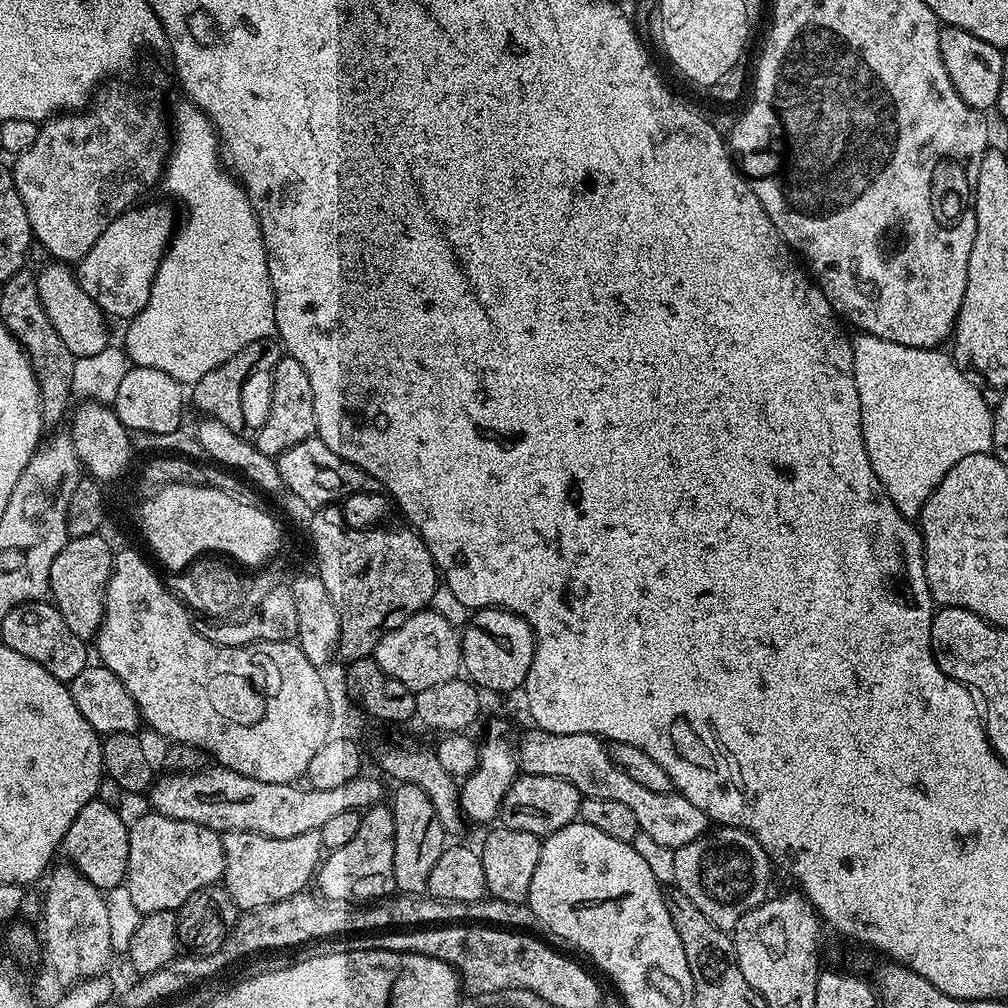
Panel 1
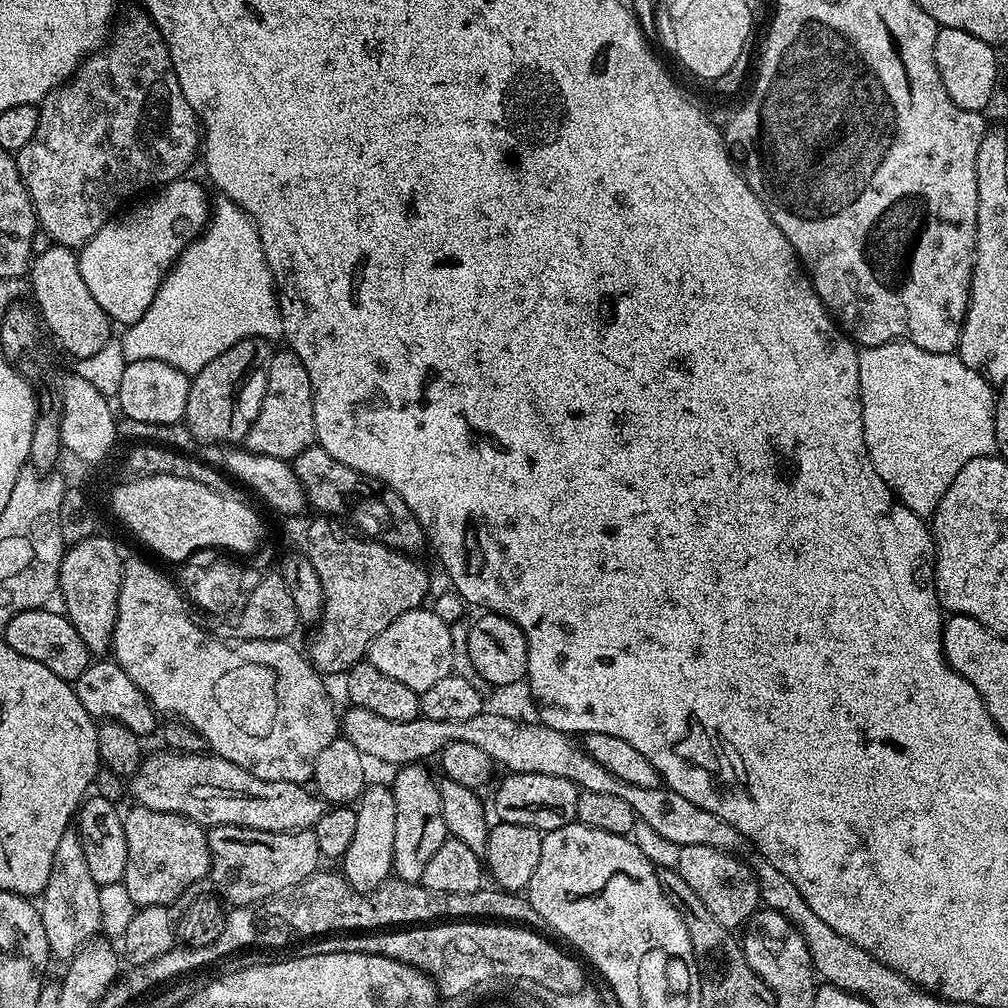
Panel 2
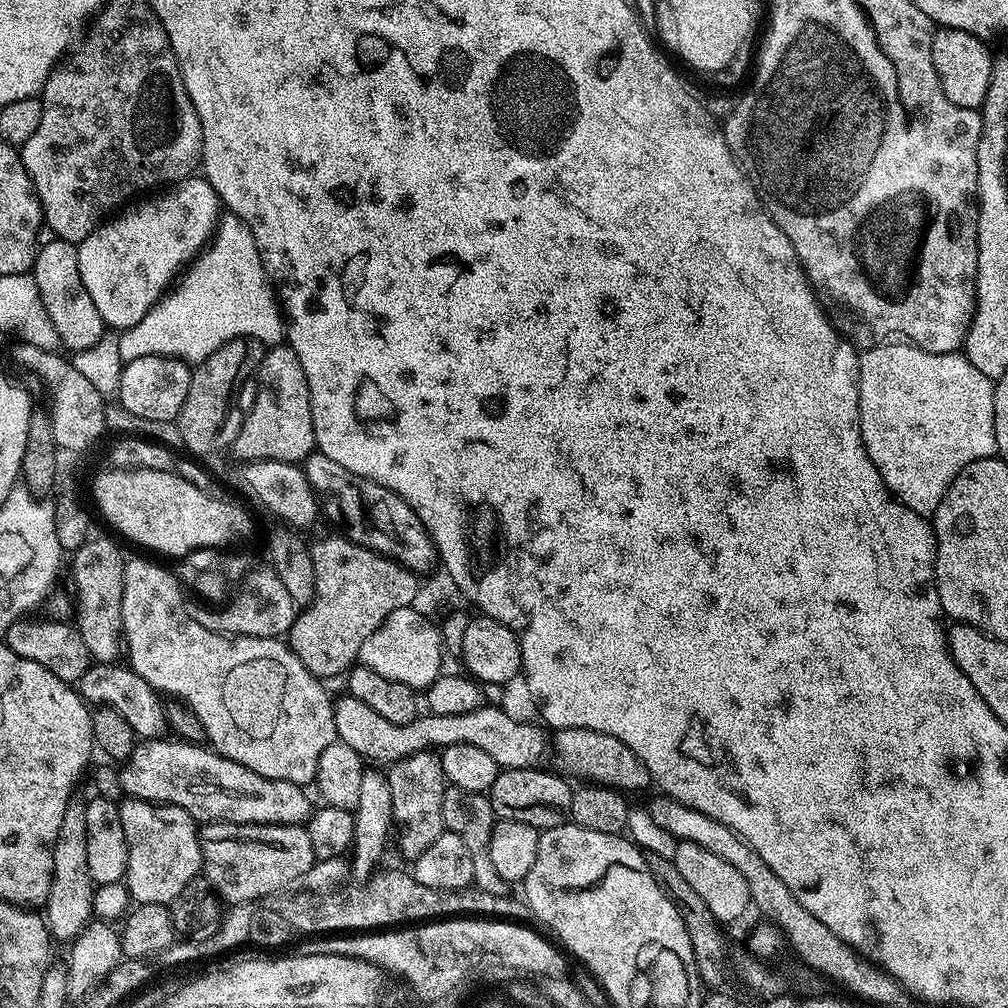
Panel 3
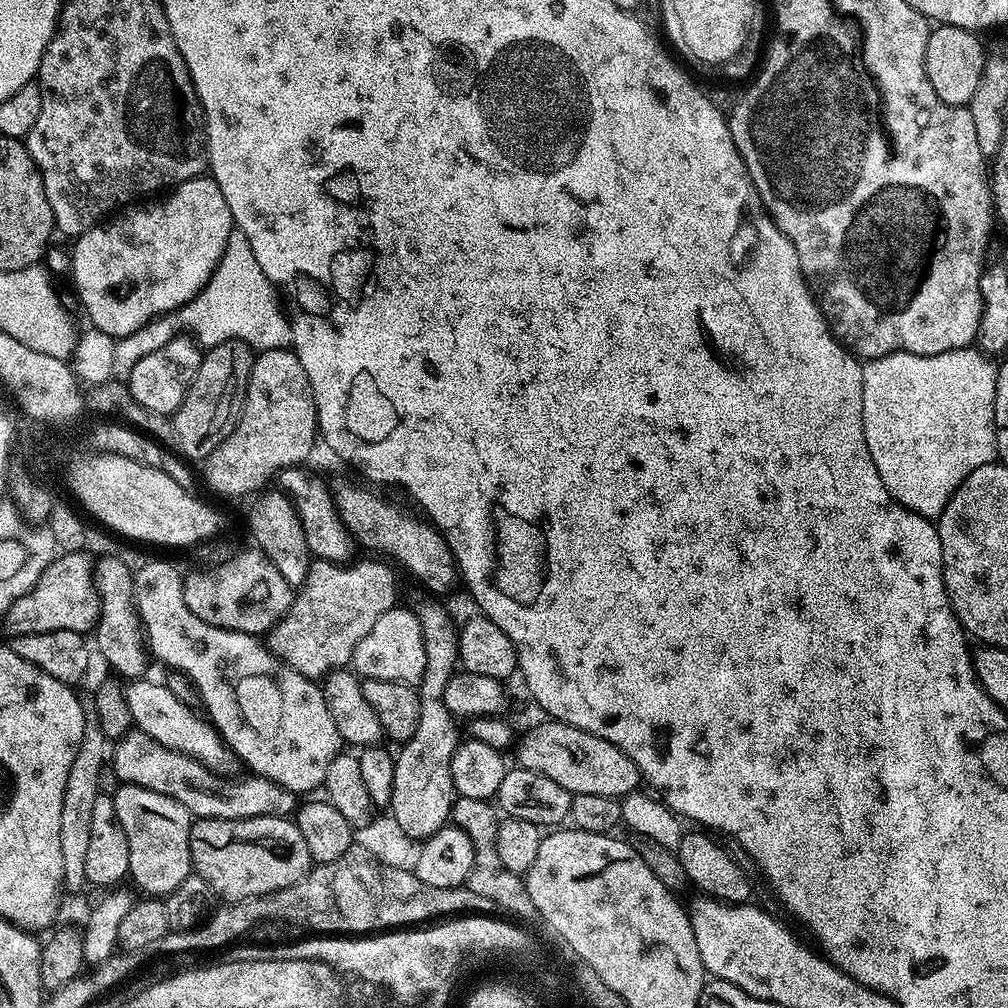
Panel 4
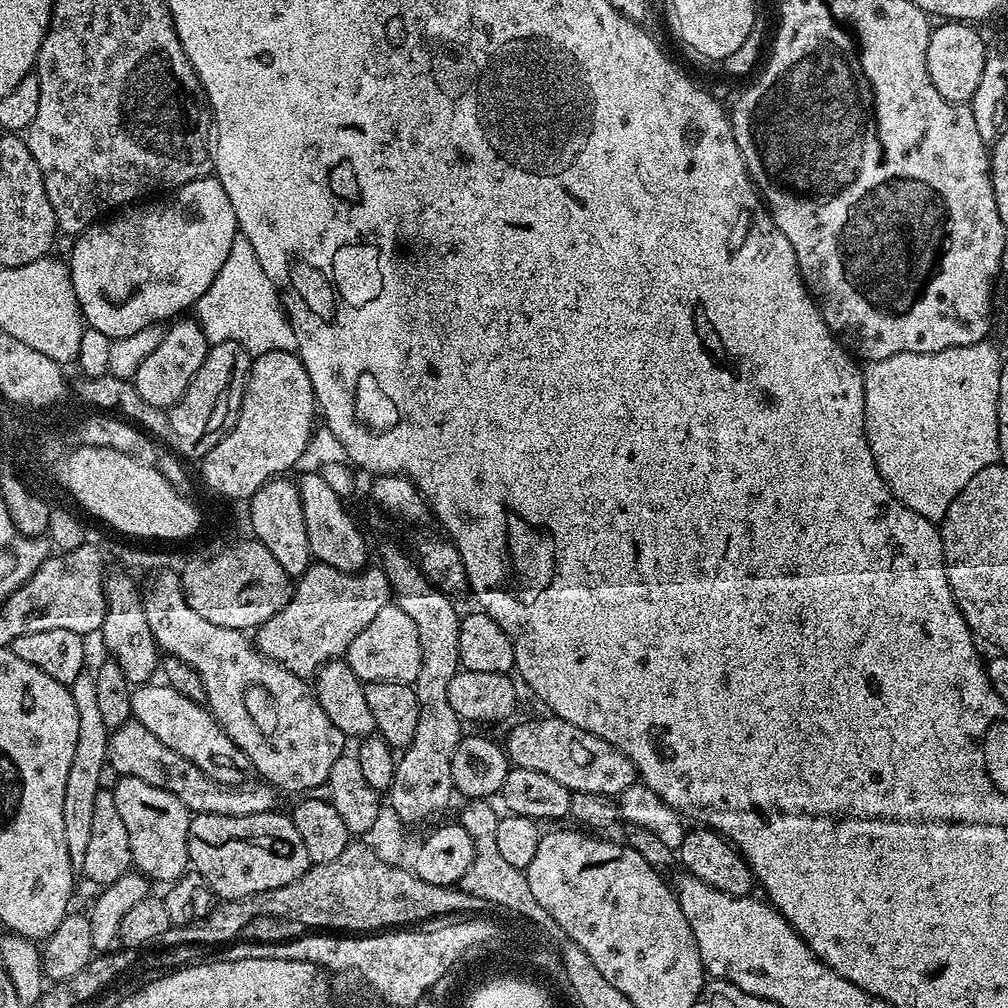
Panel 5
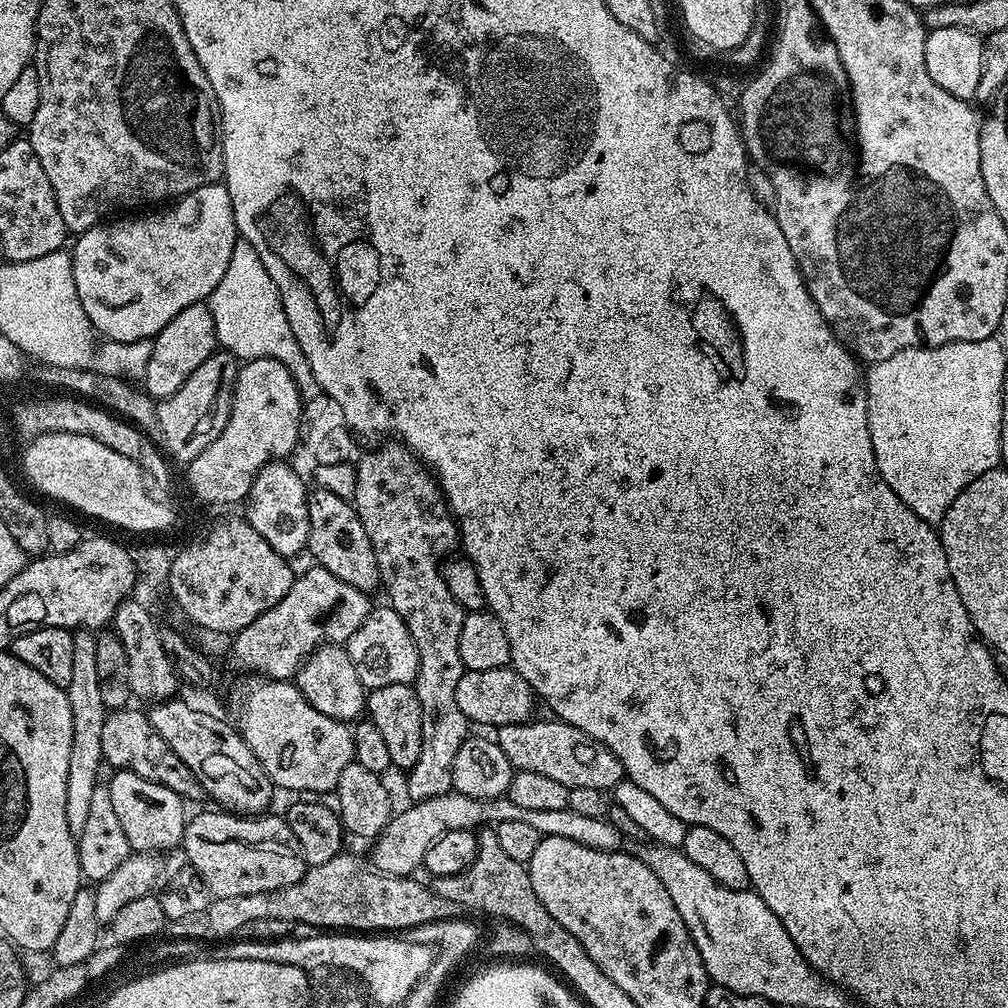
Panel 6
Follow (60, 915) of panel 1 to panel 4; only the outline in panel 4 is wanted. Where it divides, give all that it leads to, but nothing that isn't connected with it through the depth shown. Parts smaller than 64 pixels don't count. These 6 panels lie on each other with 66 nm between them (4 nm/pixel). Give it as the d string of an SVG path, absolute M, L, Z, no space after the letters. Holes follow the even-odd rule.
M95 722L85 723L82 746L70 762L70 778L66 778L66 794L62 794L62 878L67 891L76 892L86 884L86 849L90 843L90 822L94 815L94 802L100 797L98 774L106 762L106 741Z

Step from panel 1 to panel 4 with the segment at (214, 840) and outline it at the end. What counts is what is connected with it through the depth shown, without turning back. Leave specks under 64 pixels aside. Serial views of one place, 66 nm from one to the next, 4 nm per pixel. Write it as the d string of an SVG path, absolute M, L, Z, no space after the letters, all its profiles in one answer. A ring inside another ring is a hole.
M121 784L111 798L118 822L122 822L122 830L126 830L126 846L130 846L130 880L149 897L168 897L194 872L190 854L192 813L186 810L186 806L174 802L174 798L166 798L166 794L133 784Z

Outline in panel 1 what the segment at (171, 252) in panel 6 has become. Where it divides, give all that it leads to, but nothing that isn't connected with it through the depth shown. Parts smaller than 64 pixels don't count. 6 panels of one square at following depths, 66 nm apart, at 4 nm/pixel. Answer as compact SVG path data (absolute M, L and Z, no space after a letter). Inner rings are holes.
M148 204L145 208L133 206L124 212L106 230L102 230L102 238L90 246L90 254L86 254L78 264L78 277L81 287L86 294L97 303L105 317L121 316L124 322L138 315L146 306L150 296L150 286L156 277L156 271L161 262L164 261L164 253L169 244L172 243L174 229L178 220L172 217L172 212L164 204Z

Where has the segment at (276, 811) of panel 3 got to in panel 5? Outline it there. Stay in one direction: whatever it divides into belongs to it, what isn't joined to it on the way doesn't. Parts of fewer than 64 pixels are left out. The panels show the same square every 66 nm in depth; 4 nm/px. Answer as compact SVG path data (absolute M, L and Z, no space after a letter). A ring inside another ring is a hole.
M135 718L111 729L107 764L114 766L120 777L142 778L142 782L150 782L150 786L158 786L158 790L174 794L174 798L181 800L192 814L205 812L219 816L249 816L259 812L271 812L277 807L277 793L267 783L229 786L214 782L205 772L198 770L194 762L182 758L182 754L174 754L170 746L158 742L158 738L154 738L154 734L150 734L150 730L146 730L146 726L142 726Z

